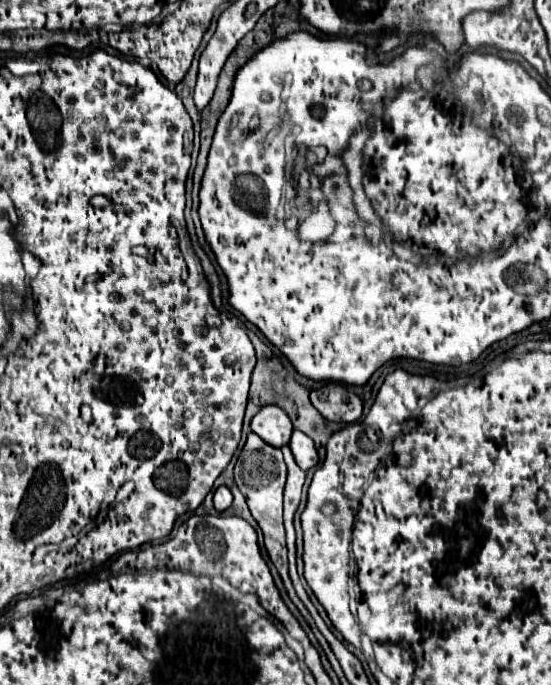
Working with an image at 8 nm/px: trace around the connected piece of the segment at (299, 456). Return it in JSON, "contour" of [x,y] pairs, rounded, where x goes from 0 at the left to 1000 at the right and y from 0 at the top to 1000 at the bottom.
{"contour":[[[535,628],[535,631],[532,631],[525,651],[528,651],[528,660],[532,660],[543,683],[561,686],[561,683],[568,683],[568,680],[579,674],[568,642],[564,642],[557,634],[550,634],[546,628]]]}

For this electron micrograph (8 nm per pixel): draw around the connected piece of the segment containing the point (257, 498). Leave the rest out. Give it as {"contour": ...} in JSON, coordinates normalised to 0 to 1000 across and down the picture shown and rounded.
{"contour":[[[452,631],[448,645],[430,669],[426,677],[426,704],[434,709],[434,715],[441,718],[441,724],[448,727],[448,739],[463,756],[463,762],[470,765],[477,785],[481,785],[481,800],[485,809],[492,815],[492,820],[499,823],[521,867],[528,870],[528,876],[546,885],[528,844],[525,844],[525,820],[521,820],[521,797],[517,797],[517,771],[514,771],[514,709],[517,709],[517,695],[521,695],[521,680],[514,674],[514,663],[506,654],[488,651],[485,645],[477,645],[463,631]]]}

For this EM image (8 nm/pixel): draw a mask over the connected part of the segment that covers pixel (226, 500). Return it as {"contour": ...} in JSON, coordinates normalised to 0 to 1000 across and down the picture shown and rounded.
{"contour":[[[397,709],[397,712],[390,715],[390,724],[387,724],[390,745],[394,745],[394,747],[405,747],[405,745],[412,745],[412,742],[419,739],[419,733],[423,733],[423,721],[416,718],[416,712],[412,712],[412,709]]]}

